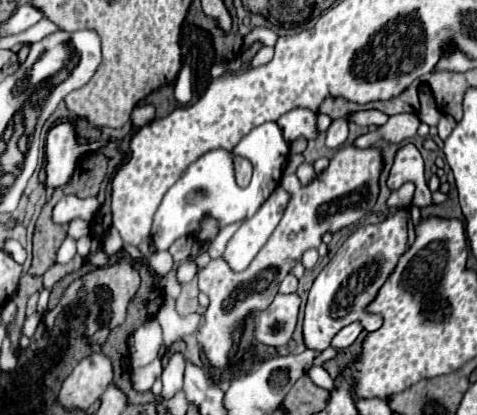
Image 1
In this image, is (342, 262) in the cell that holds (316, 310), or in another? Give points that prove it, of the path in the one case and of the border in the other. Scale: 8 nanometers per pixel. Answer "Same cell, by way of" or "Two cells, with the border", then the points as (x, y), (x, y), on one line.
Same cell, by way of (332, 285)

